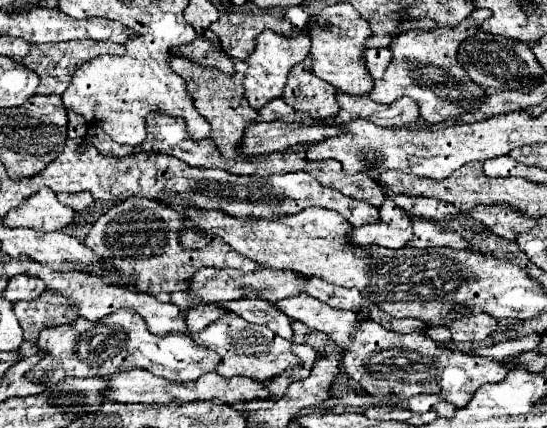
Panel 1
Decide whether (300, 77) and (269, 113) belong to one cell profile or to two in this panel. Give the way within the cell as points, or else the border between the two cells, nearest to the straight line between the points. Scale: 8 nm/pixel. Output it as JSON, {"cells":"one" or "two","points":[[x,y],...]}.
{"cells":"two","points":[[282,98],[283,101],[285,101],[287,105],[290,105],[295,111],[298,111],[300,114],[309,114],[313,119],[316,120]]}

